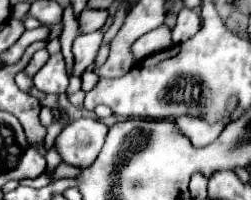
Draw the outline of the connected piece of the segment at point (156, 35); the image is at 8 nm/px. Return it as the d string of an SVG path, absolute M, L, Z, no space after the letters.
M161 25L157 29L141 35L131 45L131 53L133 53L135 61L137 61L137 59L143 59L143 57L147 57L147 55L151 55L151 53L155 53L159 49L165 49L167 45L171 45L171 29L167 29L167 27Z

